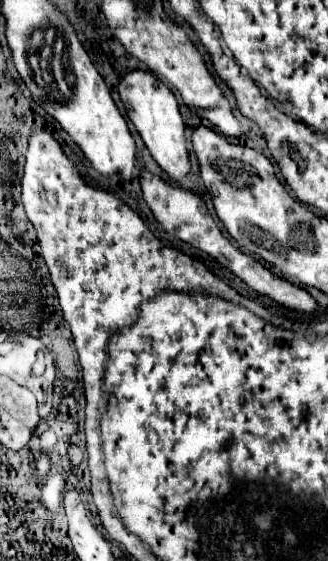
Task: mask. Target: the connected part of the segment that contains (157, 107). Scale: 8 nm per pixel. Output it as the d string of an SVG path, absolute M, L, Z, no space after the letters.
M133 70L133 72L123 74L117 86L117 92L119 92L121 102L125 104L129 120L135 124L137 132L141 134L155 162L171 178L187 176L191 172L191 164L189 164L189 154L187 154L187 144L185 144L185 126L183 126L179 104L173 92L147 70Z

